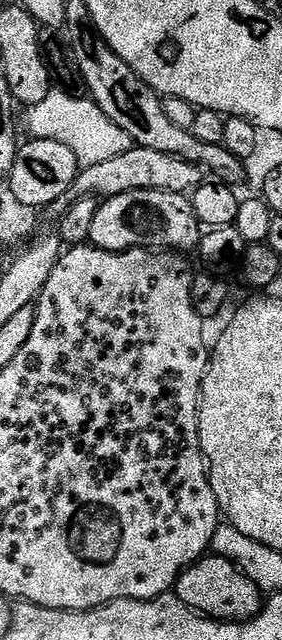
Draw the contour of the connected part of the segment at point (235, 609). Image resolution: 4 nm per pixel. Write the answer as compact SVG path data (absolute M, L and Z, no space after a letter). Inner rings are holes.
M206 555L182 573L175 595L183 604L214 621L248 621L263 608L263 594L251 579L237 572L235 563L216 555Z

